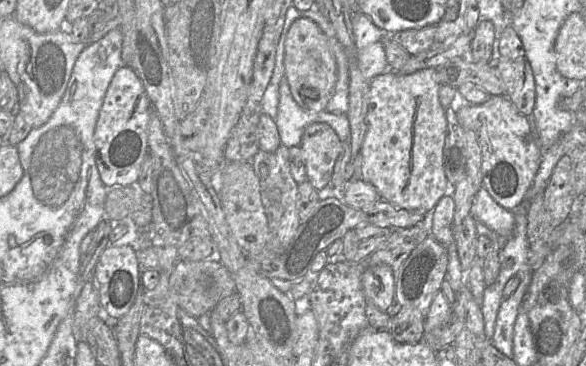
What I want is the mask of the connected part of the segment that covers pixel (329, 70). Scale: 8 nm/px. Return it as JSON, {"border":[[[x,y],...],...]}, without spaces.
{"border":[[[308,18],[296,19],[290,26],[284,49],[284,75],[294,101],[304,110],[320,112],[326,109],[337,81],[335,58],[327,36]]]}

